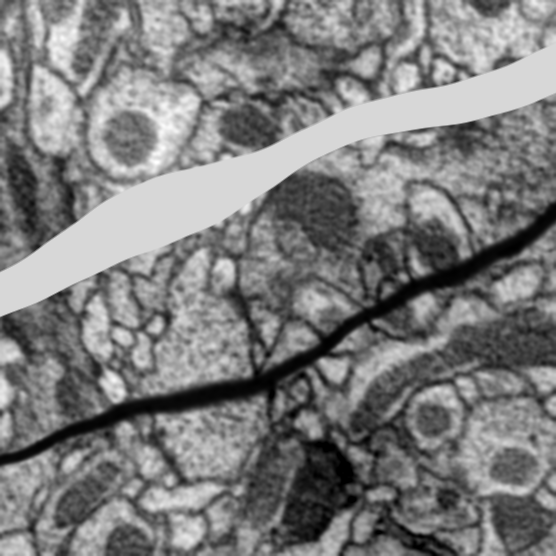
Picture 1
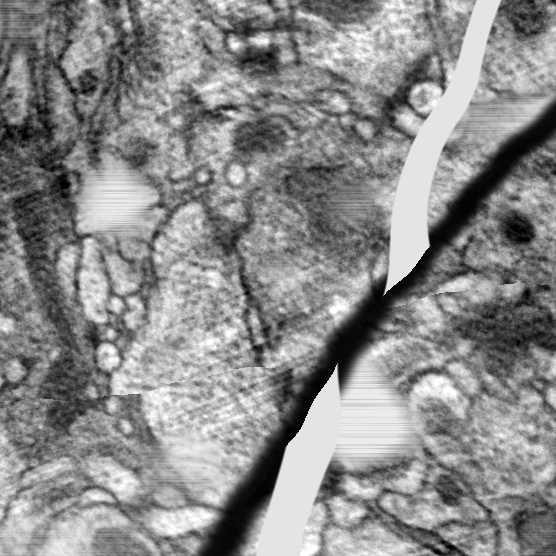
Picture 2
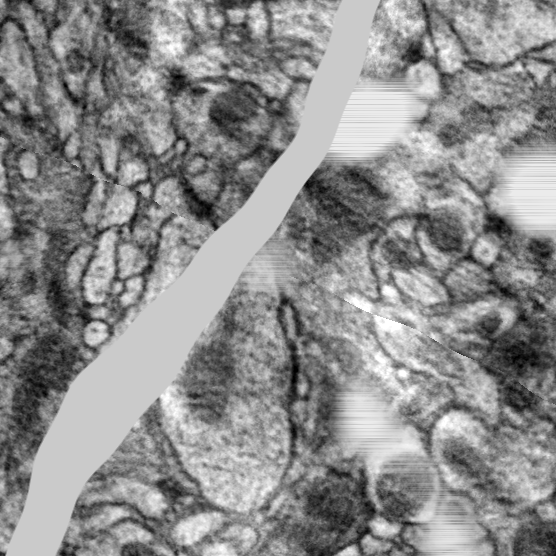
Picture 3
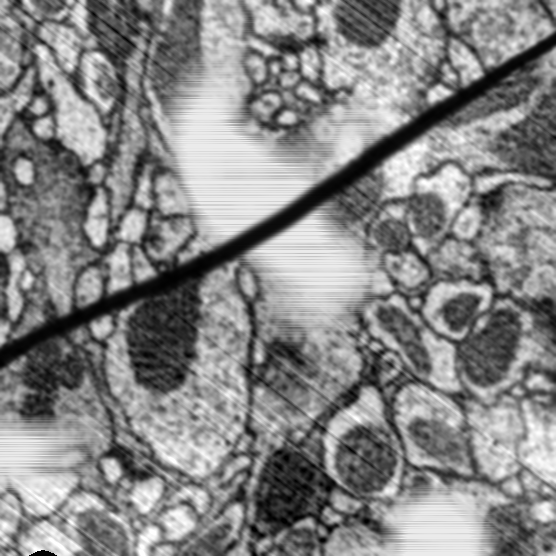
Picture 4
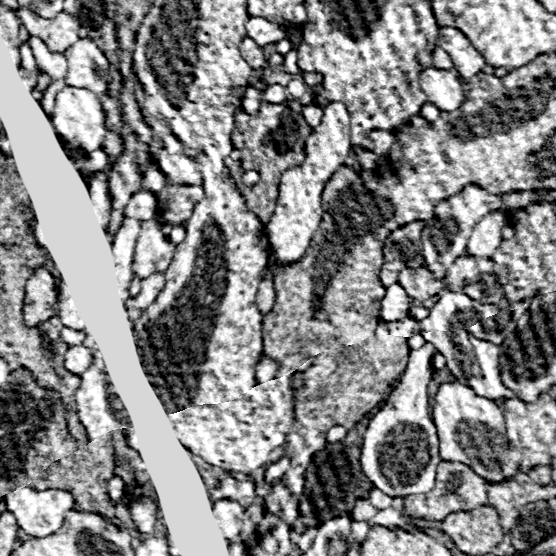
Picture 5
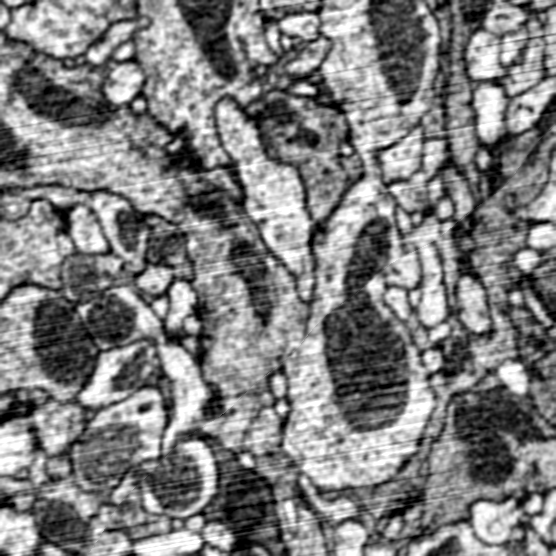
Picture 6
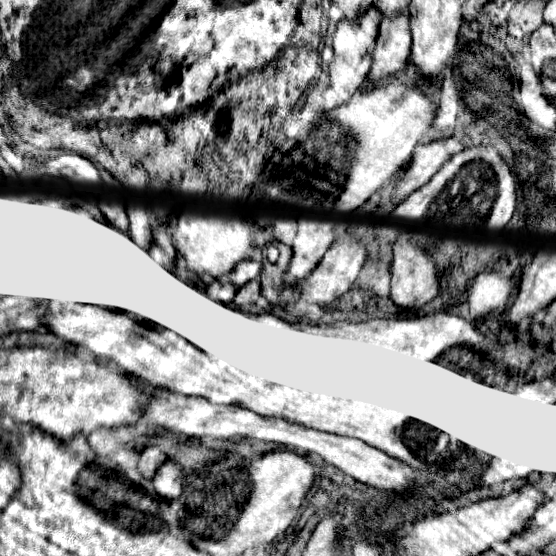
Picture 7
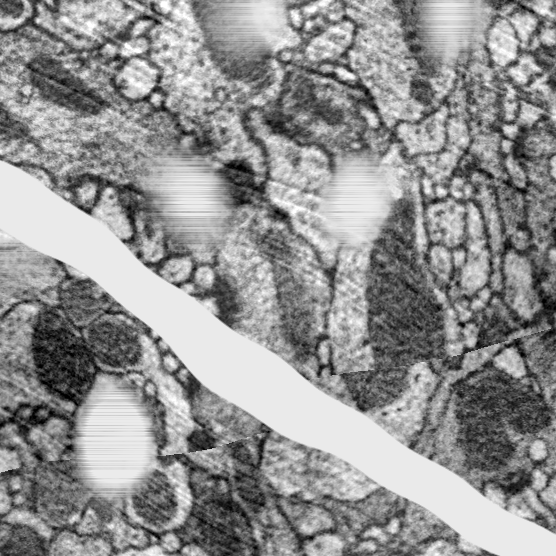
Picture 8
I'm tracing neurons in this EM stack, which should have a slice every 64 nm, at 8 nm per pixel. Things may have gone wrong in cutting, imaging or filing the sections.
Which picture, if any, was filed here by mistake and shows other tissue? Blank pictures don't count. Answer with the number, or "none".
7

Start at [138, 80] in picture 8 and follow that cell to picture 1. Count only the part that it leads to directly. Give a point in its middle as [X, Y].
[406, 79]

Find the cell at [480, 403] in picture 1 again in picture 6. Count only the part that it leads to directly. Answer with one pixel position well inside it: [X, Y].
[58, 426]

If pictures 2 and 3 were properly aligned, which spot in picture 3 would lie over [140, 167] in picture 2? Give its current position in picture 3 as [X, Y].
[130, 146]

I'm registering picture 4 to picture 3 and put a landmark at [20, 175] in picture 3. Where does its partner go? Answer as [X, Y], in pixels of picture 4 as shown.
[16, 180]

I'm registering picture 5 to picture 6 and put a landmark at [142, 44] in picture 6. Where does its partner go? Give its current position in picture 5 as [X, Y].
[423, 54]

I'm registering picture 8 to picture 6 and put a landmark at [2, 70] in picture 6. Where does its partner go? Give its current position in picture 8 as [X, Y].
[19, 62]

